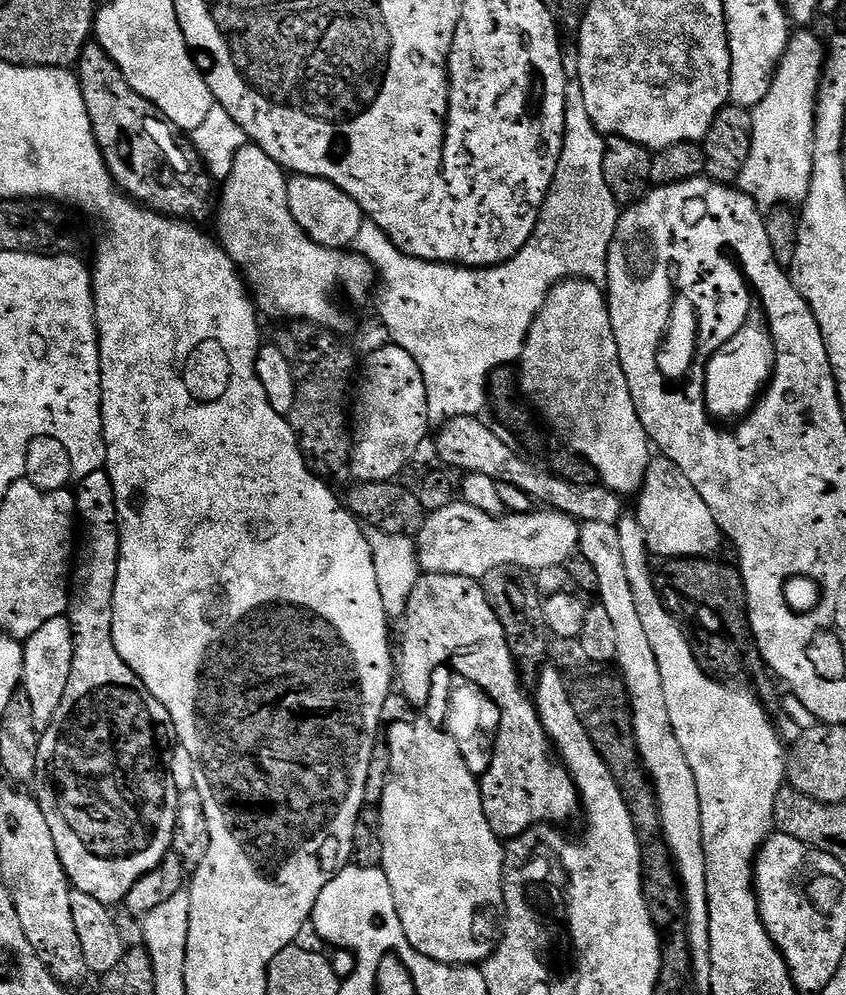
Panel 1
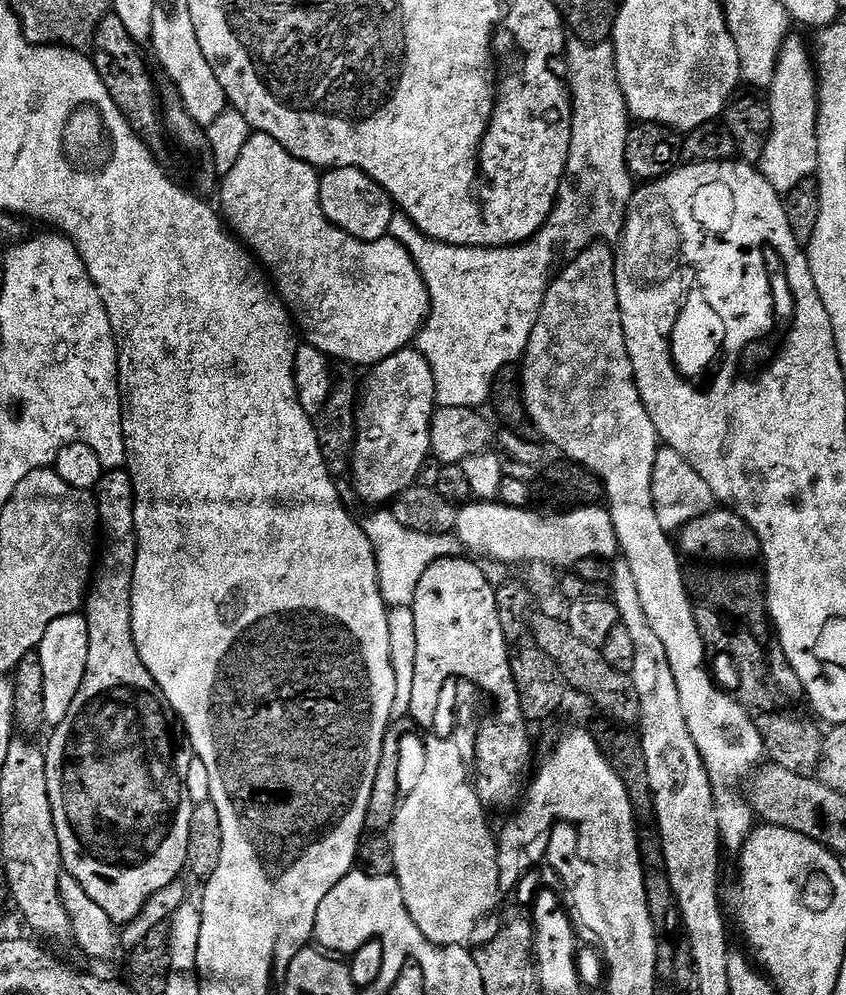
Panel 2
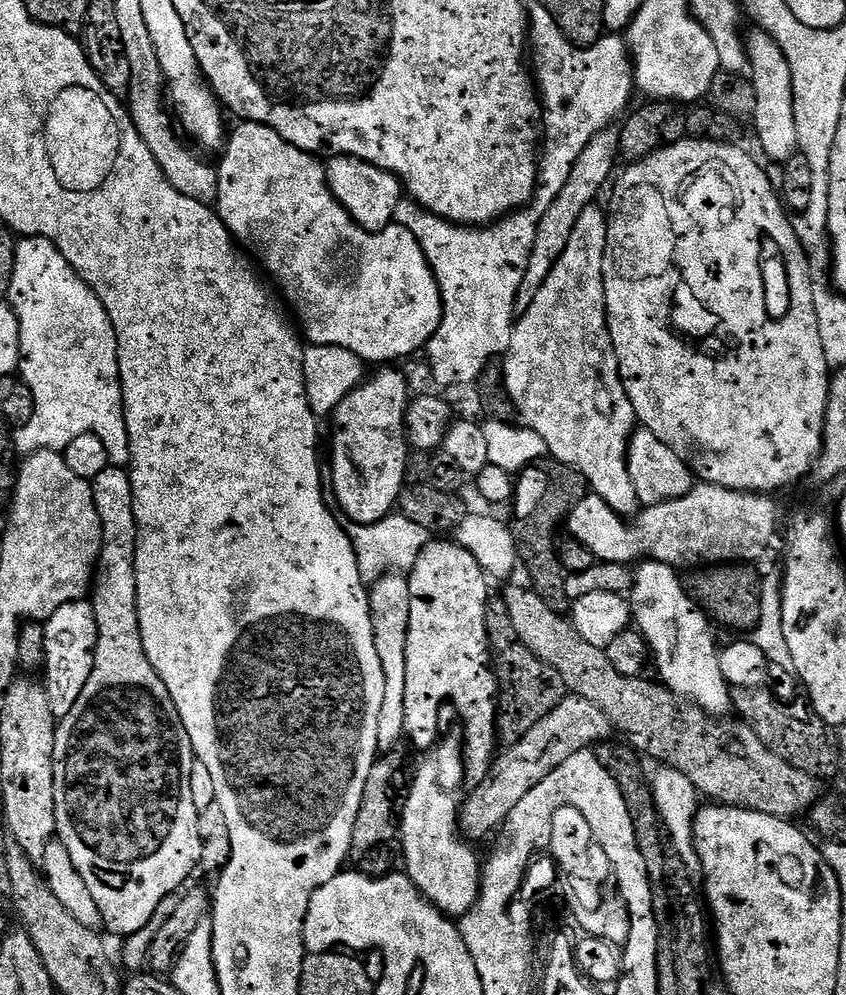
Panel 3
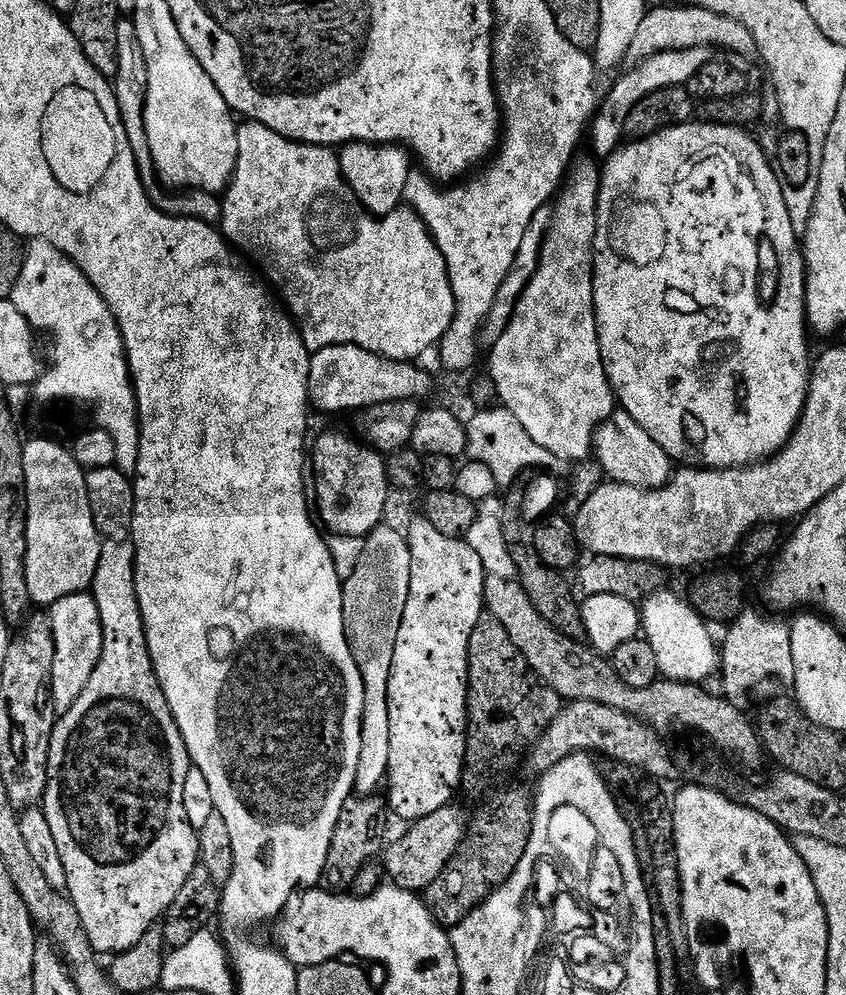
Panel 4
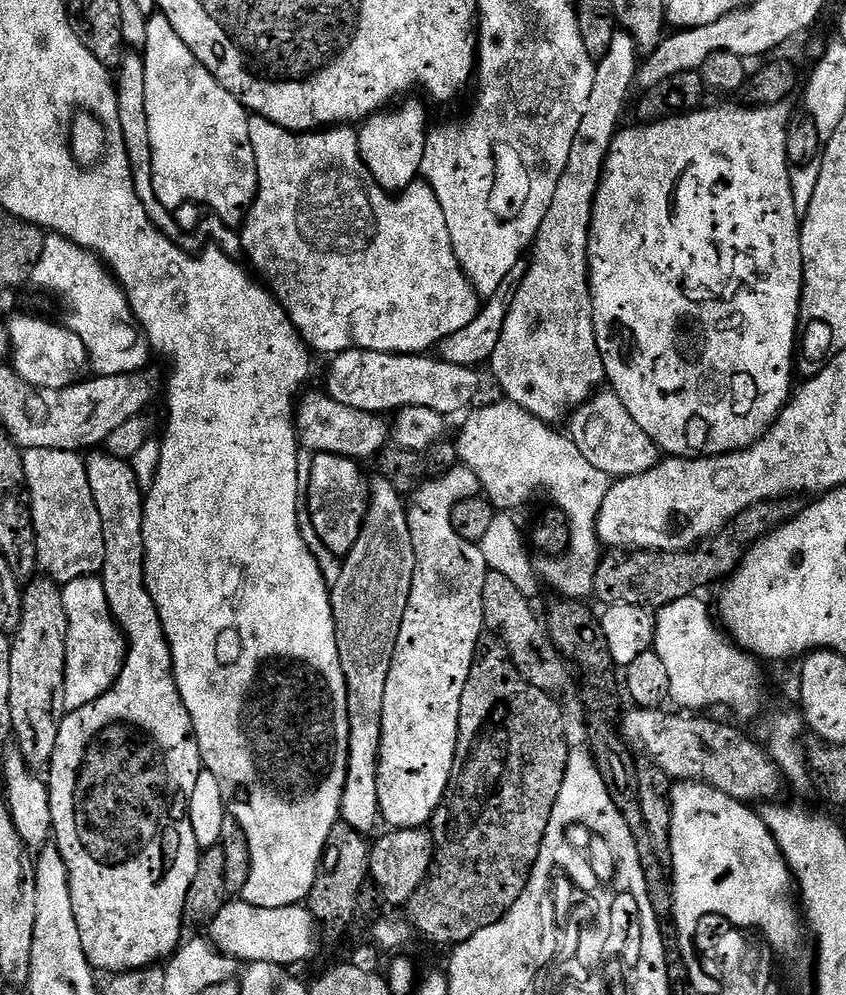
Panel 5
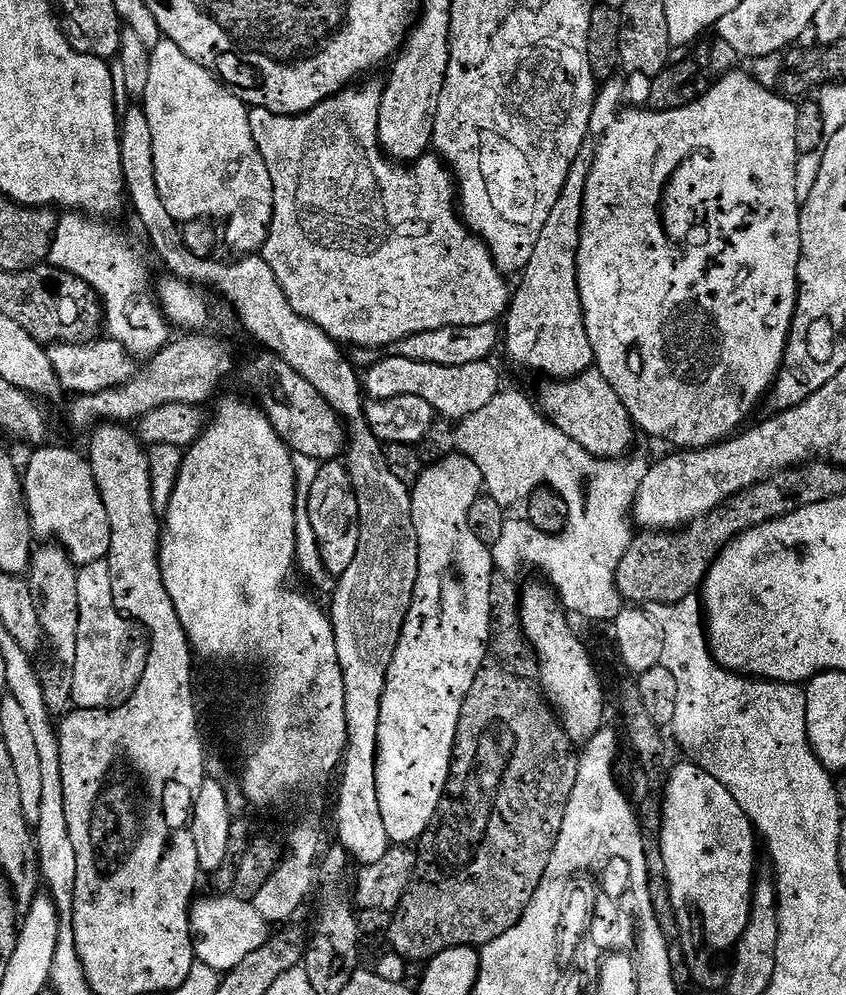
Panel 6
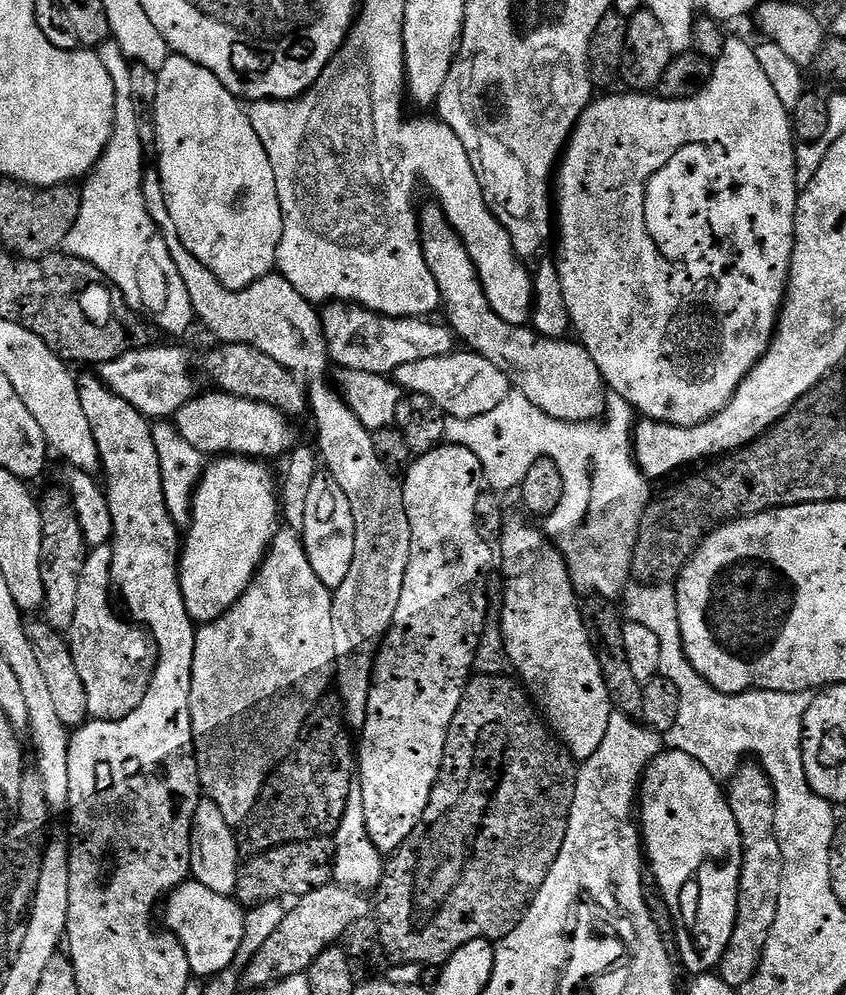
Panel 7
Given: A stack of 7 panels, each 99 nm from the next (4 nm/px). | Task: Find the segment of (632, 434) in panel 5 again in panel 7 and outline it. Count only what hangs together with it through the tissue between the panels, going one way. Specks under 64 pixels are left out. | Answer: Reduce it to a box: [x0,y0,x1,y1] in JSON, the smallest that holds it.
[418,202,609,424]

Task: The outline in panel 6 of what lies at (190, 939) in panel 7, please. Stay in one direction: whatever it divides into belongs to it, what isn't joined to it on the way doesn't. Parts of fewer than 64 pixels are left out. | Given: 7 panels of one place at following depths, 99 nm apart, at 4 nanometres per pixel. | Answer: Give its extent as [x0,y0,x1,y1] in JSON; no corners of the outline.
[192,894,270,974]

